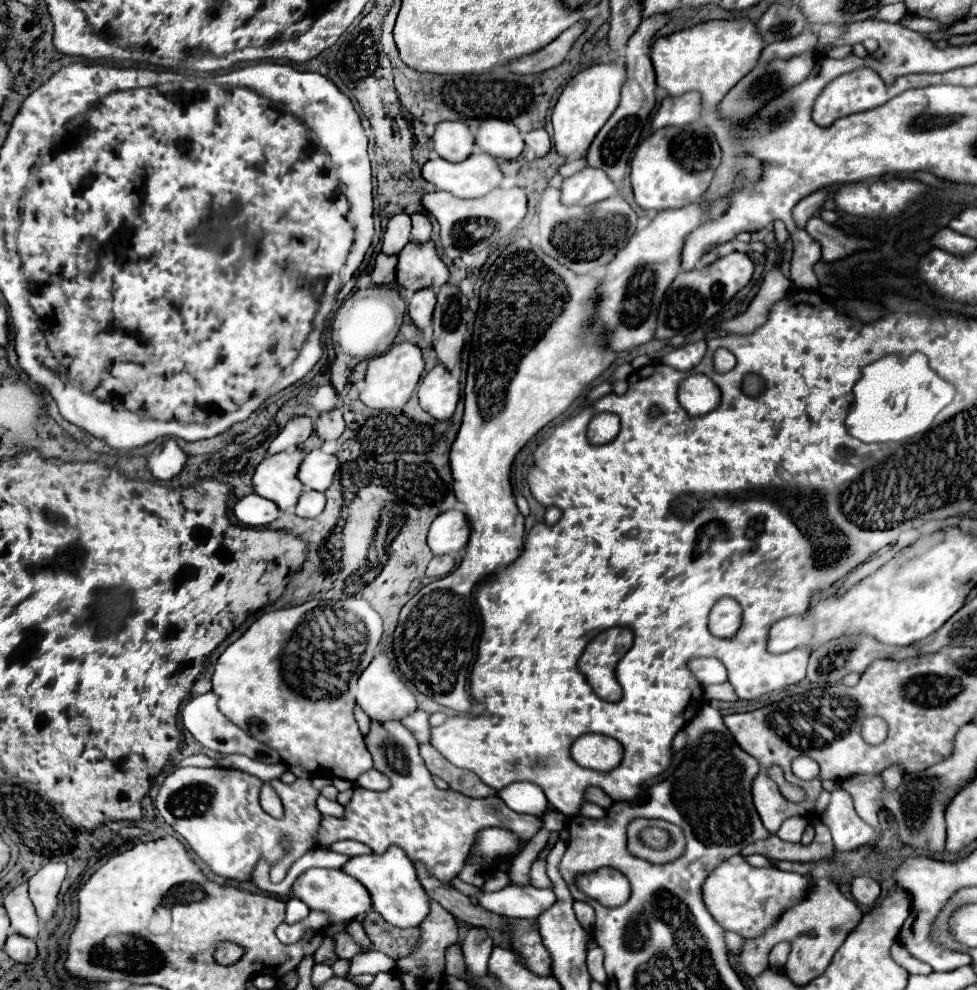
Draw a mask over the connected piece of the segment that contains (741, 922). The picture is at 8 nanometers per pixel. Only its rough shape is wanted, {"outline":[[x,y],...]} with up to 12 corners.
{"outline":[[735,855],[703,899],[723,929],[761,937],[809,895],[809,877]]}

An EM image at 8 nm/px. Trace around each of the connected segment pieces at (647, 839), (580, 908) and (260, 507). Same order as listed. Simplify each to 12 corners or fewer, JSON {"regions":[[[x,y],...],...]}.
{"regions":[[[659,827],[641,831],[645,845],[665,849],[669,845],[669,831]],[[575,901],[577,921],[589,931],[595,923],[595,911],[585,901]],[[251,493],[235,501],[241,525],[263,527],[279,517],[277,505]]]}

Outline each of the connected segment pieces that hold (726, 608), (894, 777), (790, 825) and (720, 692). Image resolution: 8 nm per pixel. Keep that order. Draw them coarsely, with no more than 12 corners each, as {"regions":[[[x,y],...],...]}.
{"regions":[[[723,597],[709,615],[715,637],[733,637],[741,627],[741,607]],[[893,765],[883,773],[885,787],[893,789],[901,783],[903,769]],[[789,817],[777,831],[779,839],[799,843],[808,818]],[[731,683],[707,685],[705,697],[721,701],[737,701]]]}

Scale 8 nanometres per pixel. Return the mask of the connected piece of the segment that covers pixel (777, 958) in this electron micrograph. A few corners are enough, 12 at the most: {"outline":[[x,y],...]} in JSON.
{"outline":[[777,943],[771,949],[771,967],[783,967],[791,945]]}

